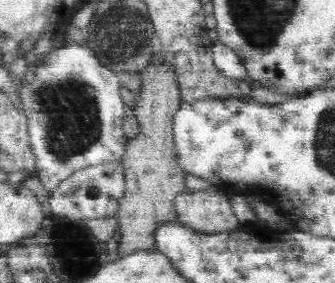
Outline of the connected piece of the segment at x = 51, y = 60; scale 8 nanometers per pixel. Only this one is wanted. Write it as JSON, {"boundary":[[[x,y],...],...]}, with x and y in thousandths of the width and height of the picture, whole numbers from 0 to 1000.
{"boundary":[[[191,159],[137,194],[119,237],[104,237],[101,279],[87,265],[96,293],[72,293],[60,307],[60,371],[84,435],[84,505],[96,516],[96,541],[107,551],[101,604],[119,647],[149,682],[176,661],[179,643],[209,625],[236,597],[266,583],[319,580],[364,562],[376,534],[382,481],[367,463],[370,413],[382,399],[379,378],[358,339],[358,276],[319,233],[299,223],[287,191],[263,163]]]}

